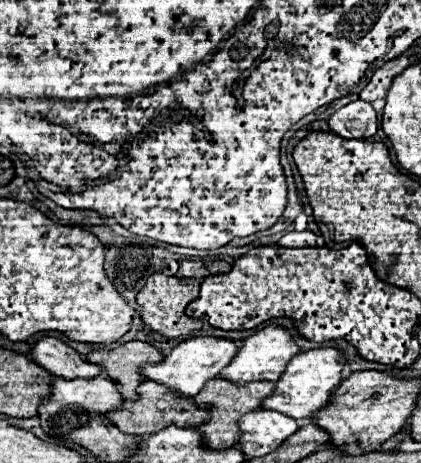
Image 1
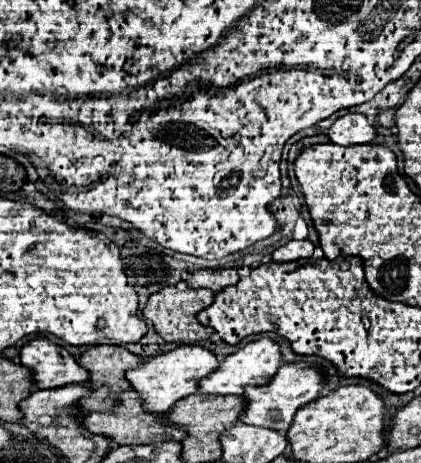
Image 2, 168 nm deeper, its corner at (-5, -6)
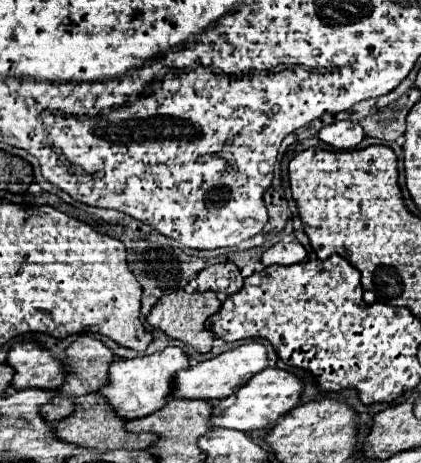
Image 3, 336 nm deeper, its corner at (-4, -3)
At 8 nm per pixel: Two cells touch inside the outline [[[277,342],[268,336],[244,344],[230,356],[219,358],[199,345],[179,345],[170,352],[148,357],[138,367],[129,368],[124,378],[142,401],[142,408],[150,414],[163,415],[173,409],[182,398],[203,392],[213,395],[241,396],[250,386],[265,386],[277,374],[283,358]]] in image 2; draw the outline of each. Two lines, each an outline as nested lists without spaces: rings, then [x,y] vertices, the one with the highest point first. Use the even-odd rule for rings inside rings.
[[[257,336],[256,340],[244,344],[230,356],[220,358],[218,368],[214,373],[207,374],[198,382],[198,391],[204,394],[241,396],[250,386],[265,386],[277,374],[278,368],[283,364],[283,358],[277,342],[268,336]]]
[[[179,345],[170,352],[148,357],[138,367],[129,368],[124,378],[129,382],[142,401],[142,408],[150,414],[163,415],[173,409],[182,398],[198,392],[198,382],[207,374],[214,373],[220,358],[199,345]]]

